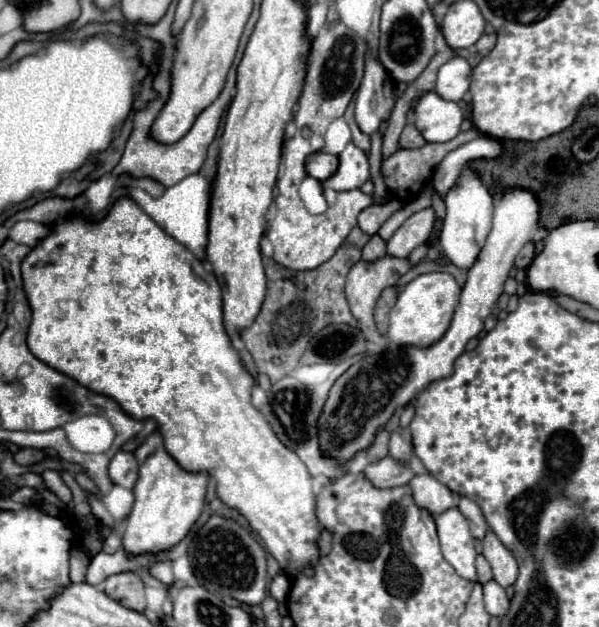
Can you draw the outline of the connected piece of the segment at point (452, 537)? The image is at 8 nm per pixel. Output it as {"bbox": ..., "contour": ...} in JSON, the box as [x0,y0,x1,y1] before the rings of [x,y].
{"bbox":[435,509,477,581],"contour":[[[459,509],[443,511],[435,517],[437,535],[441,541],[443,557],[453,565],[453,569],[469,581],[477,581],[475,575],[475,539],[469,531],[467,519],[459,513]]]}

